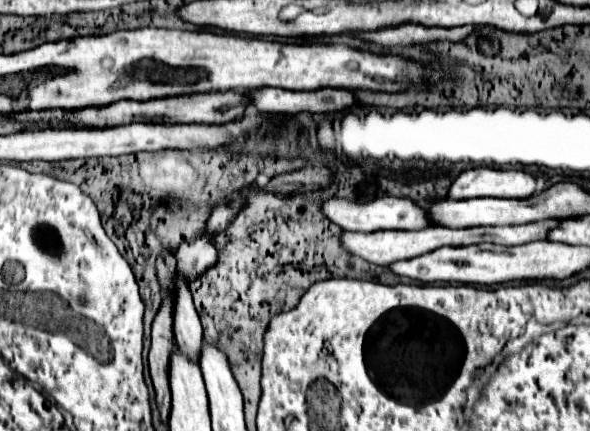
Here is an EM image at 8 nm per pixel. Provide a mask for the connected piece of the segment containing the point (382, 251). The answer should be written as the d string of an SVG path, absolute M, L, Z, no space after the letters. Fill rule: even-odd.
M537 221L537 223L527 223L527 225L517 225L517 227L467 227L467 229L449 229L449 227L429 227L421 231L375 231L375 233L343 233L343 245L347 247L349 253L363 257L369 263L389 267L395 261L403 259L413 259L425 253L431 253L439 247L467 247L475 243L495 243L495 245L521 245L521 243L531 243L539 239L547 239L549 231L559 227L559 221Z

